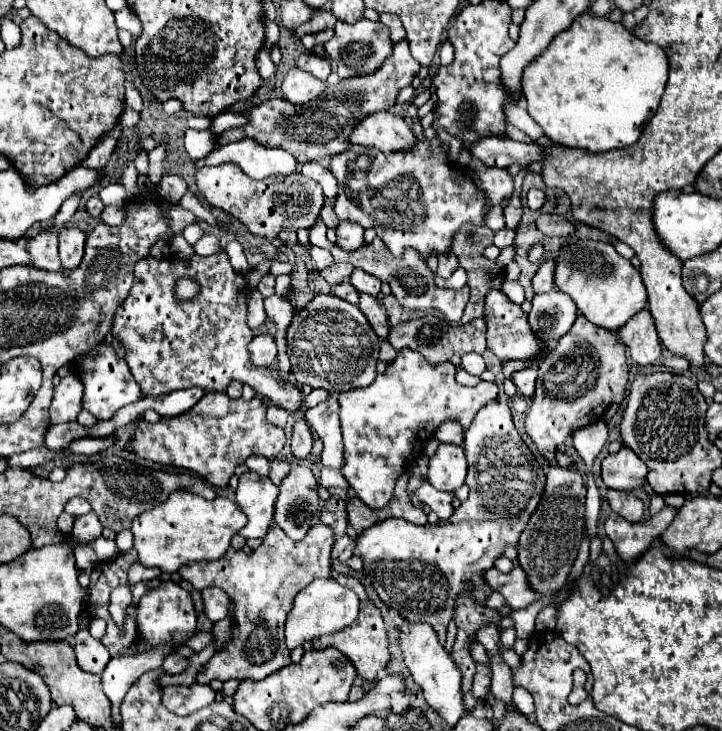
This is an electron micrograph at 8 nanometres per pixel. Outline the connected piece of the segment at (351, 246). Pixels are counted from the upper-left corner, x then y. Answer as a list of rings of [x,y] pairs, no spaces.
[[[343,220],[337,226],[337,242],[335,244],[343,250],[349,250],[349,252],[361,248],[365,244],[363,242],[363,226],[349,222],[349,220]]]

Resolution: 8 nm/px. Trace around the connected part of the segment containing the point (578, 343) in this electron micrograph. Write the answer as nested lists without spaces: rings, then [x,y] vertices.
[[[579,314],[571,330],[539,364],[537,390],[525,418],[527,434],[533,438],[539,452],[549,462],[555,462],[557,446],[563,446],[573,430],[601,420],[611,402],[619,404],[625,398],[627,378],[629,366],[625,346],[619,342],[617,332],[603,330]]]

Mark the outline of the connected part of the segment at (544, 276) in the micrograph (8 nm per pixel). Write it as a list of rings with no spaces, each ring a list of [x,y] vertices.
[[[547,260],[541,264],[541,268],[537,270],[537,274],[533,276],[533,288],[537,294],[549,292],[555,284],[553,284],[553,274],[555,274],[555,260]]]

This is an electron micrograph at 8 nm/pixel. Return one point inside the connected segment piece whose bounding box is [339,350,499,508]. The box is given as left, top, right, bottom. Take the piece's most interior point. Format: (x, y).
(384, 425)

